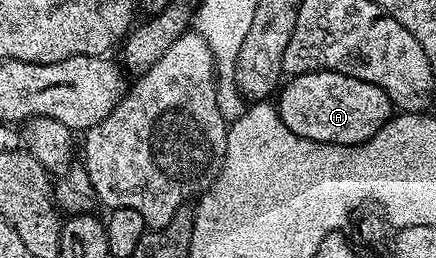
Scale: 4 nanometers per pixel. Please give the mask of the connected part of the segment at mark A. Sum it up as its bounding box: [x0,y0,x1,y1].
[278,70,394,146]

